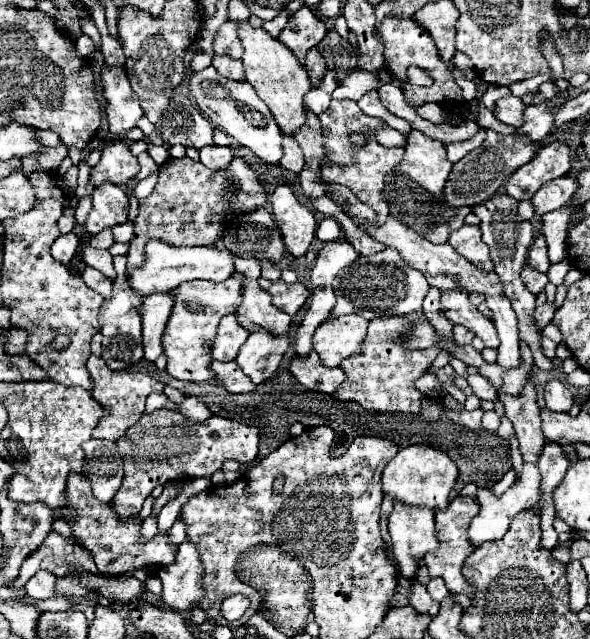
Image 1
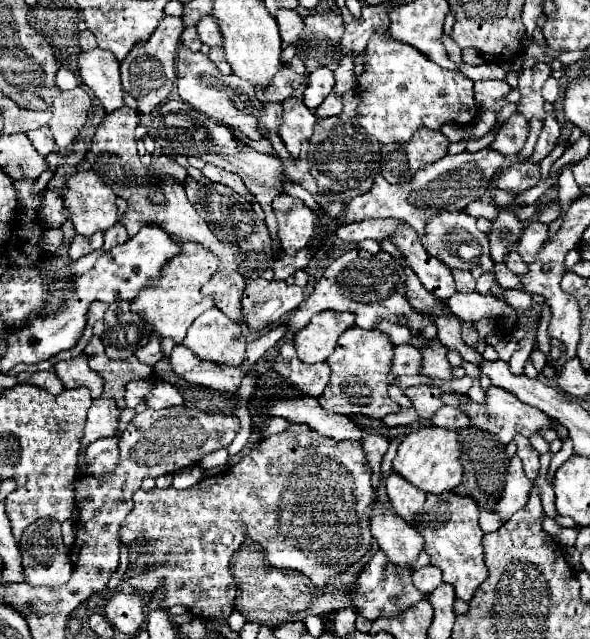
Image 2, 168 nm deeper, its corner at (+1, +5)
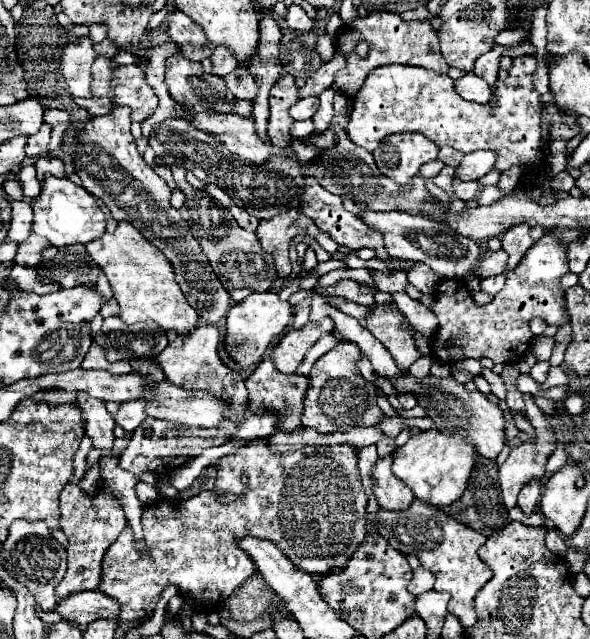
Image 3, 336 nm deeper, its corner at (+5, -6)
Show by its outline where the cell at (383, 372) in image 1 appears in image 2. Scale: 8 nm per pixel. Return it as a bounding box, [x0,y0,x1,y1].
[317,326,399,418]

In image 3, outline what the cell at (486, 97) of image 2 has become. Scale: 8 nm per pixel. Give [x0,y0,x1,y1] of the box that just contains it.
[455,73,491,103]

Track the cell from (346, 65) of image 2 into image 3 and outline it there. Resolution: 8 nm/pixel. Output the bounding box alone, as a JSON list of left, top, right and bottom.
[313,87,335,133]

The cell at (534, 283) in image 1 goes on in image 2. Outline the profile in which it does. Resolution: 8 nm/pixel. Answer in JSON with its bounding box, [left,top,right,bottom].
[505,250,527,276]

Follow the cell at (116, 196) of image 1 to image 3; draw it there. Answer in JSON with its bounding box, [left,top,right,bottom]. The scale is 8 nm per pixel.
[31,175,105,247]

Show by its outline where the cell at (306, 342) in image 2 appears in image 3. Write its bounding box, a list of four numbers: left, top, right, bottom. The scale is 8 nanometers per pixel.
[273,317,335,373]

